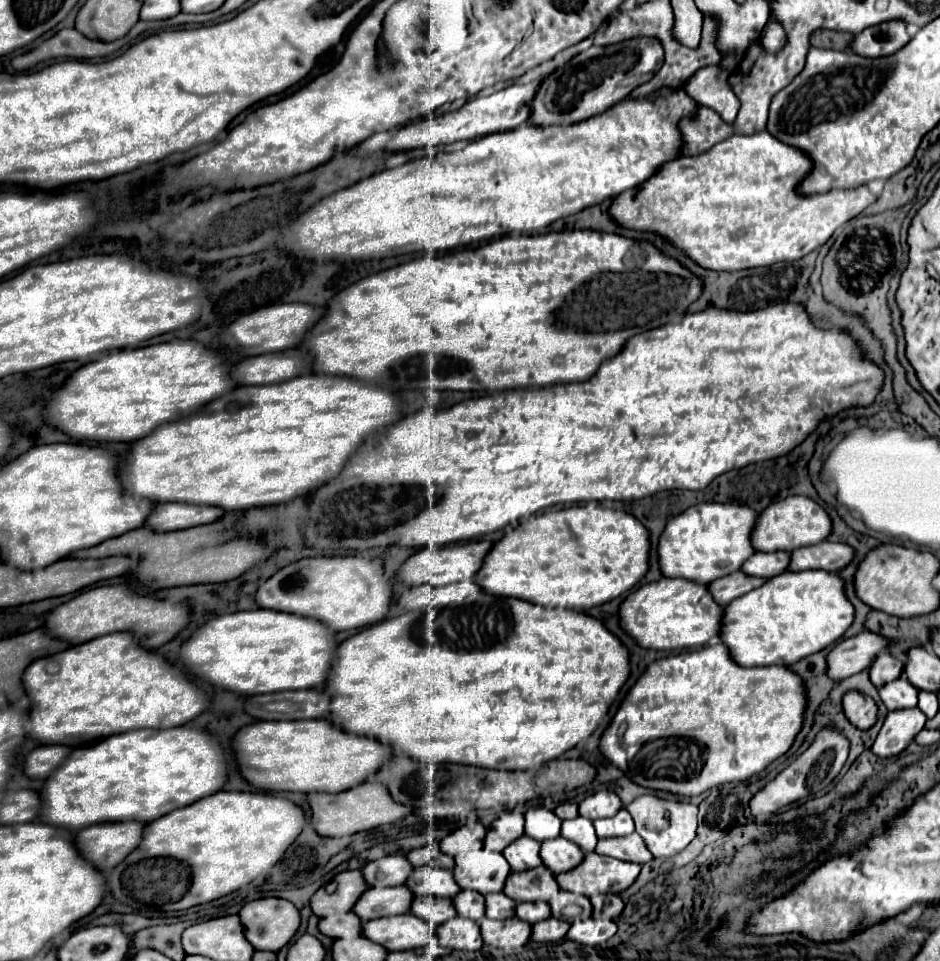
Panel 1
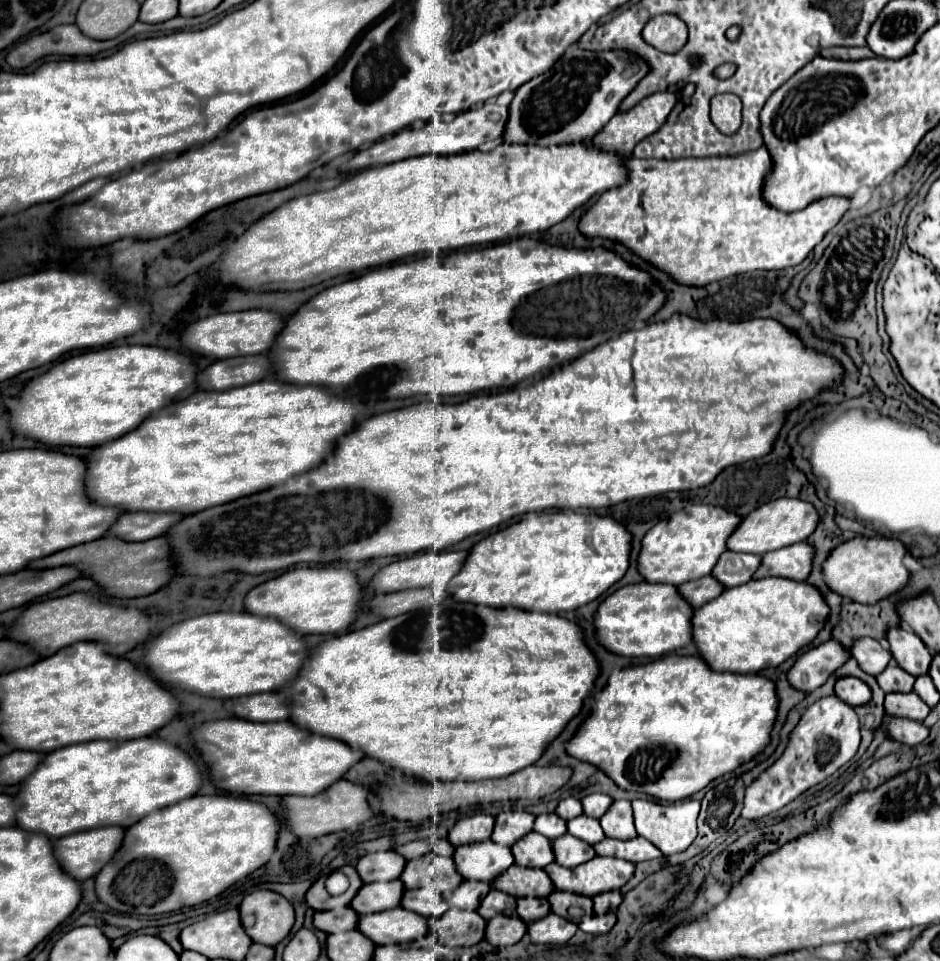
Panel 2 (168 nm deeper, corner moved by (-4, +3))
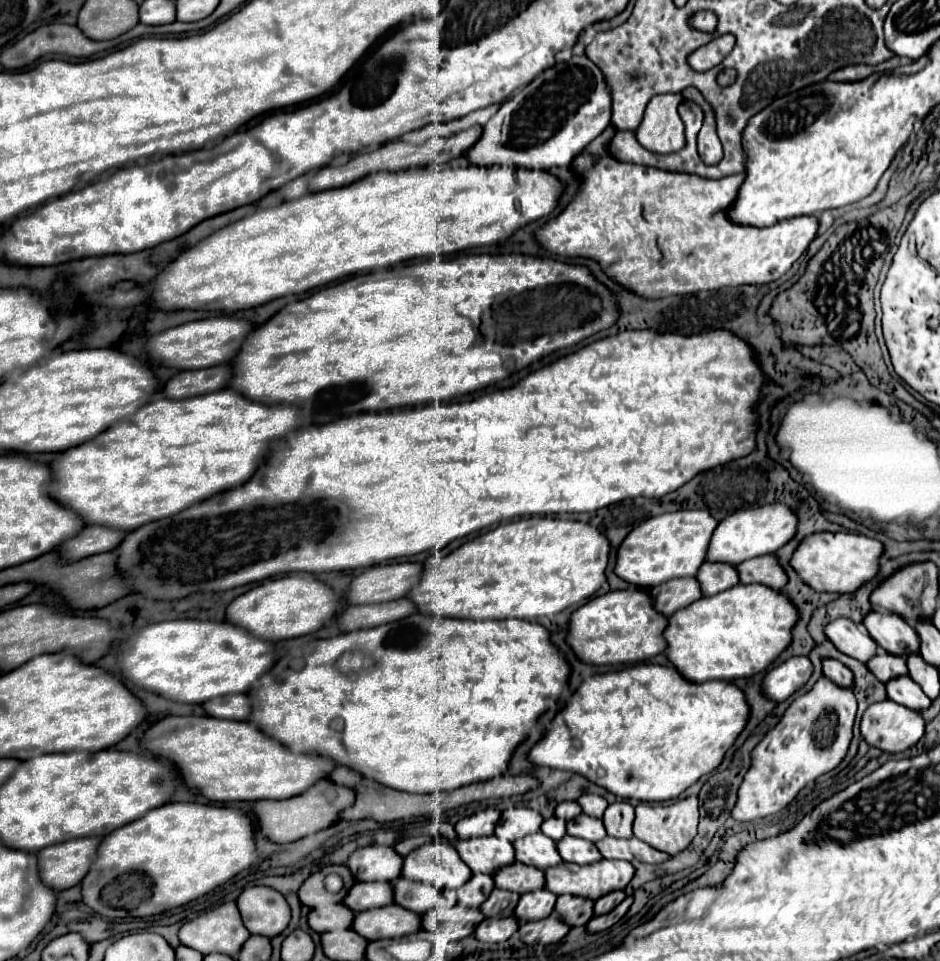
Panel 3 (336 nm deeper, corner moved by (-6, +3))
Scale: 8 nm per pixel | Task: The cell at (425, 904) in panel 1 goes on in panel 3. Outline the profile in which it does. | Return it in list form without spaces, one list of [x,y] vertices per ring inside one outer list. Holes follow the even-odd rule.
[[[396,877],[392,885],[394,885],[394,903],[418,915],[426,913],[438,903],[438,891],[432,885],[422,885],[418,881],[406,881],[404,877]]]

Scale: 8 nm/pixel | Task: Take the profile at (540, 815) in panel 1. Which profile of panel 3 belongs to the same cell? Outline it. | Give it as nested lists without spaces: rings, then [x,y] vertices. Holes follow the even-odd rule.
[[[552,817],[552,819],[546,819],[542,823],[542,833],[546,833],[550,839],[554,841],[560,841],[564,835],[566,835],[566,821],[558,819],[558,817]]]

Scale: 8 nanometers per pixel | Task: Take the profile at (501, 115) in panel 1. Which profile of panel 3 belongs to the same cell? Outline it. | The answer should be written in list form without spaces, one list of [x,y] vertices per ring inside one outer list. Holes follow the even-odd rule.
[[[472,127],[472,129],[466,129],[466,131],[460,131],[456,135],[450,135],[450,137],[432,137],[428,139],[426,143],[422,145],[410,145],[410,143],[400,143],[400,141],[394,141],[394,143],[386,143],[374,151],[368,151],[368,153],[362,153],[362,155],[356,155],[352,157],[350,161],[346,161],[344,165],[328,165],[328,167],[322,167],[310,181],[308,181],[308,191],[310,193],[316,193],[316,191],[326,191],[326,189],[334,189],[334,187],[342,187],[342,185],[350,185],[354,181],[358,181],[360,177],[366,177],[370,173],[376,173],[376,171],[402,171],[402,169],[414,169],[414,167],[428,167],[428,165],[446,165],[450,163],[452,159],[458,159],[462,157],[470,145],[474,145],[478,139],[480,139],[480,127]]]

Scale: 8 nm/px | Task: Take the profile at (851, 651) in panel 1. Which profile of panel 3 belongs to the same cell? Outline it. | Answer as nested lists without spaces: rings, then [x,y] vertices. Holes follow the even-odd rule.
[[[790,657],[778,667],[770,669],[760,685],[762,695],[776,703],[788,699],[794,691],[802,689],[812,675],[812,663],[808,657]]]

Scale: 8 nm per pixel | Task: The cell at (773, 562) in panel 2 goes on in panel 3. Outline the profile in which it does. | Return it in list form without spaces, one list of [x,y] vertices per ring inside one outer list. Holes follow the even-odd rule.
[[[762,555],[762,557],[754,557],[750,561],[742,561],[738,565],[738,577],[742,585],[750,585],[750,583],[760,583],[766,585],[770,589],[782,589],[788,581],[784,569],[778,565],[774,555]]]

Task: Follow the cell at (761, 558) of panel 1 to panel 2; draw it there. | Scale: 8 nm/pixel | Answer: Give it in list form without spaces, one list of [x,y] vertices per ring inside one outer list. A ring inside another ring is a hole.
[[[726,551],[724,557],[720,557],[718,565],[714,567],[712,575],[716,575],[720,583],[726,587],[738,587],[752,579],[756,569],[760,567],[760,561],[762,561],[762,555]]]

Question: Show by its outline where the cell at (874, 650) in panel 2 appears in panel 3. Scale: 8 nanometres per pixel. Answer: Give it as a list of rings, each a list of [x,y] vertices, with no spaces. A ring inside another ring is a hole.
[[[838,617],[838,619],[830,621],[824,627],[824,633],[842,653],[846,653],[862,663],[866,663],[878,649],[874,639],[868,635],[868,631],[860,625],[856,625],[854,621],[850,621],[848,617]]]

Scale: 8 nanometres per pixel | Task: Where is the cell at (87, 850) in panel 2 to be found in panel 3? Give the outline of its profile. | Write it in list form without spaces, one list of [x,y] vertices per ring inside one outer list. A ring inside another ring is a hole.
[[[102,837],[70,839],[38,851],[40,881],[54,891],[78,885],[88,873],[100,841]]]

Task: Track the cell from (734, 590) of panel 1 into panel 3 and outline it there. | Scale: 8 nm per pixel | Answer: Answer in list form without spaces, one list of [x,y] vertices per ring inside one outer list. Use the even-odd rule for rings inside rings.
[[[680,577],[678,581],[666,581],[662,585],[656,585],[654,589],[648,589],[648,593],[654,601],[654,607],[666,617],[674,615],[678,609],[684,609],[702,597],[700,585],[694,577]]]

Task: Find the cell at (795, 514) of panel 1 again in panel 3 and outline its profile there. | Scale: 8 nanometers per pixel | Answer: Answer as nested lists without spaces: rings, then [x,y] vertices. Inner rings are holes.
[[[770,503],[762,507],[736,511],[730,517],[724,517],[714,529],[708,551],[706,551],[706,561],[738,565],[746,559],[774,553],[776,549],[780,549],[794,537],[796,525],[798,525],[798,517],[782,503]]]

